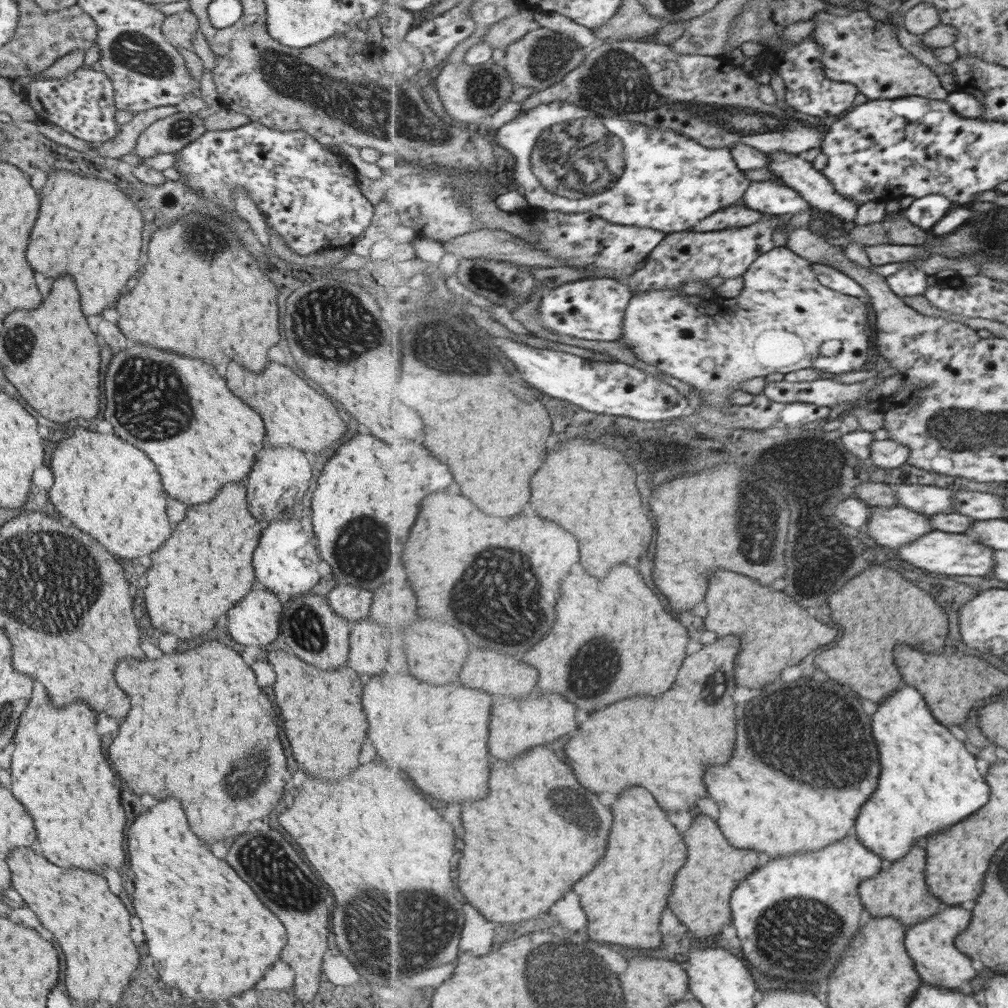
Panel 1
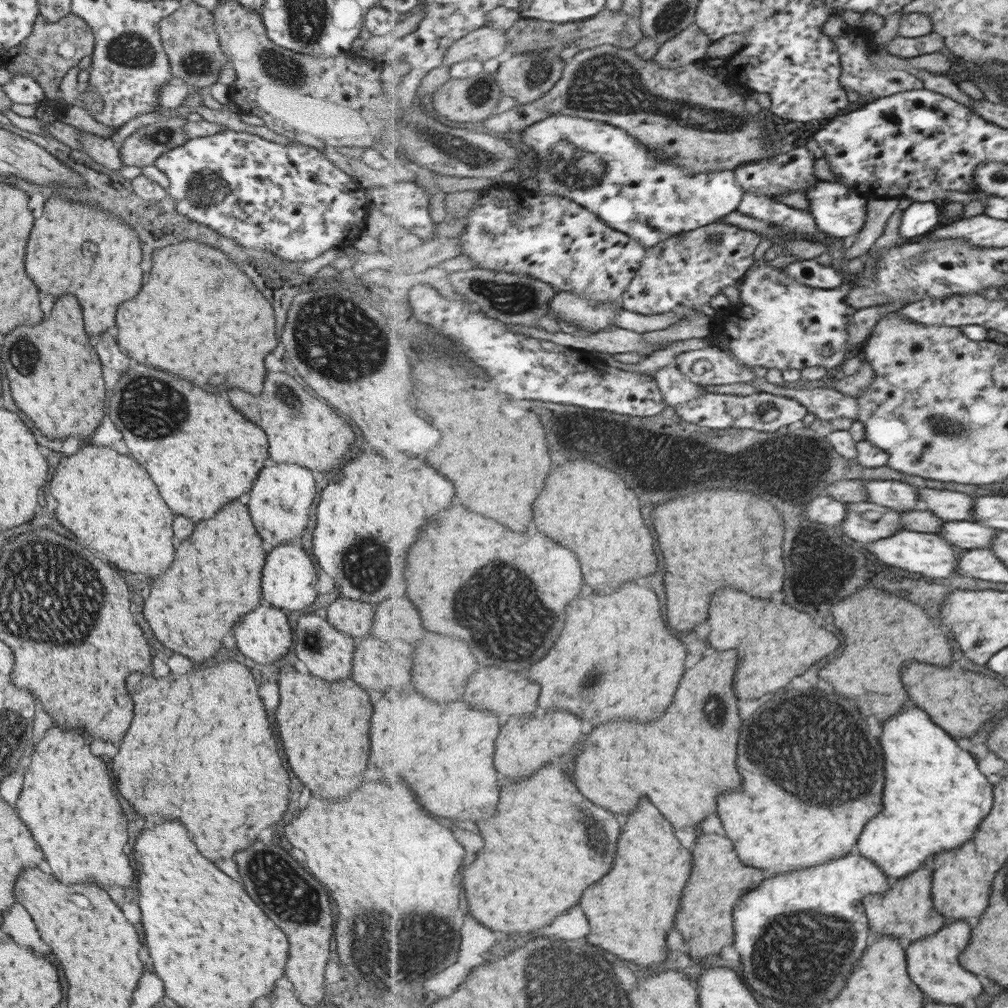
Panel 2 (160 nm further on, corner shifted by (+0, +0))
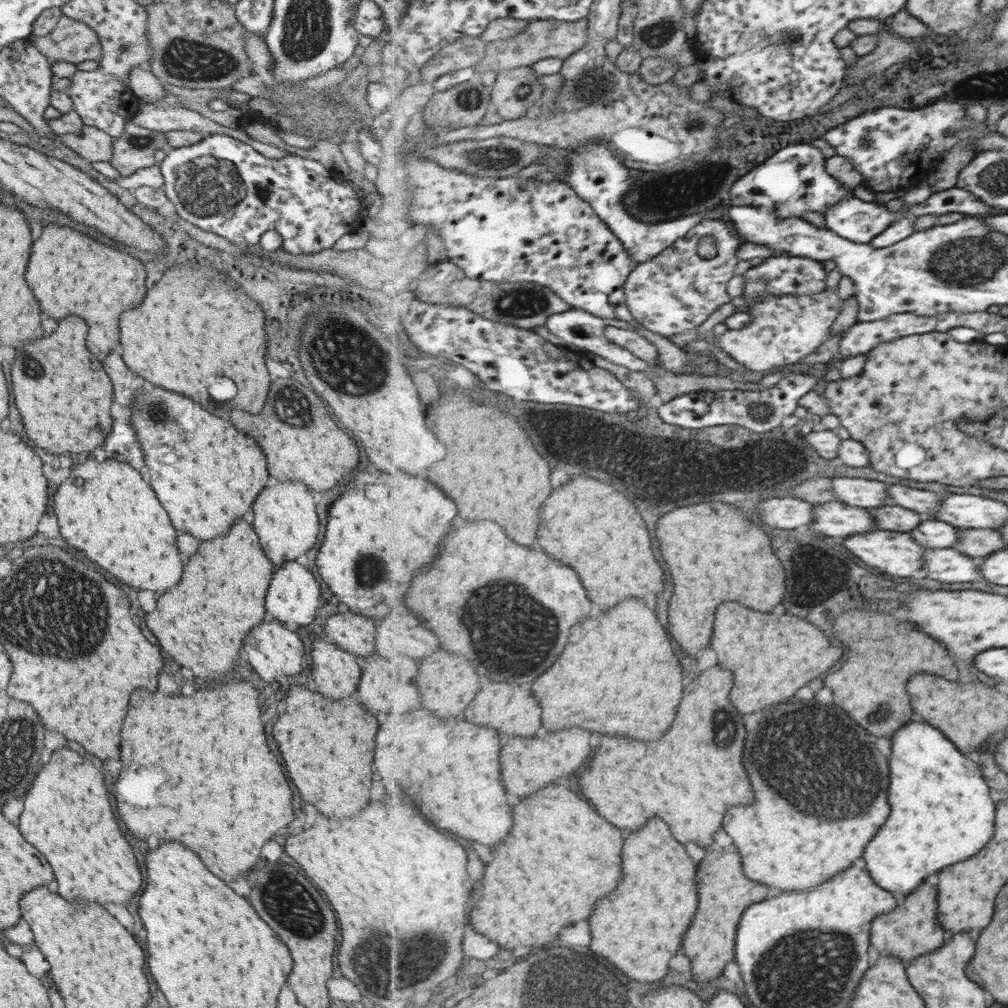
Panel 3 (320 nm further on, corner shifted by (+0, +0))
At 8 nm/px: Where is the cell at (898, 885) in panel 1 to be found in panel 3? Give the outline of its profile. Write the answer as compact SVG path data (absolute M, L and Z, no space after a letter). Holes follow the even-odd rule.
M921 886L915 894L908 894L899 899L893 912L880 914L872 923L872 946L880 955L896 956L902 960L905 968L924 954L936 952L945 945L945 927L939 917L939 894L935 886Z

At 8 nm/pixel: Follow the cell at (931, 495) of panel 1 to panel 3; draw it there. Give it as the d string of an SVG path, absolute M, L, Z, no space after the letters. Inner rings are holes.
M834 477L831 478L831 483L837 501L846 502L847 504L867 509L892 504L892 500L890 496L888 496L891 484L854 477Z

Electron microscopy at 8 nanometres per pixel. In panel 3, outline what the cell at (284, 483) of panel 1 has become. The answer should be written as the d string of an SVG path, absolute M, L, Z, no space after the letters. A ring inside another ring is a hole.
M277 480L277 484L267 484L265 490L261 490L261 494L257 496L257 502L253 502L253 530L259 538L263 554L275 567L305 554L317 542L319 534L319 520L315 515L311 492L298 480L297 482Z

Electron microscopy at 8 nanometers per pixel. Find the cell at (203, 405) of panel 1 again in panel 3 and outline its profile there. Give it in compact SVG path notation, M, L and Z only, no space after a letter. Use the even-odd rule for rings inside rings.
M155 386L141 392L129 410L145 454L151 490L169 514L175 530L199 540L211 540L227 532L237 518L251 510L268 476L265 458L251 438L235 432L229 422L215 420L189 398Z

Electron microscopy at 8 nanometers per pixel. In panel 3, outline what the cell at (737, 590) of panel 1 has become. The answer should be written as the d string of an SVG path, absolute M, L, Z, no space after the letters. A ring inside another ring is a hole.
M725 601L725 604L719 606L713 634L711 645L717 651L721 666L737 674L735 690L741 690L741 694L737 694L733 704L741 714L759 712L771 704L789 700L797 690L805 686L805 682L819 678L823 672L829 672L829 666L833 668L843 656L843 650L835 648L823 632L801 617L787 611L782 615L753 612L747 606L733 601ZM755 689L763 690L753 692ZM763 700L765 708L759 708Z

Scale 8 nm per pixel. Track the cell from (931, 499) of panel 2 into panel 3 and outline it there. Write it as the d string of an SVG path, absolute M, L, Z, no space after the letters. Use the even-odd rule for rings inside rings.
M901 484L891 485L888 496L893 505L903 506L909 510L927 515L927 519L938 511L940 498L935 492L910 488Z

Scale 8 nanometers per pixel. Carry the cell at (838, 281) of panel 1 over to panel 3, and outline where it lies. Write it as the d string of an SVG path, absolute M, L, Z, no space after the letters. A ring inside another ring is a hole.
M771 256L763 260L760 265L750 267L744 274L743 296L749 298L762 298L761 290L767 294L792 294L793 296L811 296L825 290L827 284L827 270L823 262L817 259L801 256Z

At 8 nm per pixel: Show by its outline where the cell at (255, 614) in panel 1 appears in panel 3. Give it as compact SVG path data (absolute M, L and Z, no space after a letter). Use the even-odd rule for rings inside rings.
M273 620L273 622L261 622L259 626L255 626L243 642L243 650L247 654L247 660L251 664L251 668L261 676L261 680L273 682L273 686L277 686L283 676L295 676L303 670L303 656L305 656L305 648L296 632L286 628L281 622Z

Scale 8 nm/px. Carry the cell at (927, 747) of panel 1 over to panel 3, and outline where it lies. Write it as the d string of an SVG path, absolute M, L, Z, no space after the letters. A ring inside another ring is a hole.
M911 722L901 728L901 734L893 738L891 758L893 782L889 796L893 802L893 814L885 824L885 830L869 842L864 854L866 868L881 888L905 897L915 892L931 874L937 874L951 864L969 860L992 841L996 834L997 805L991 798L987 780L979 772L979 766L961 754L941 730L925 722Z

